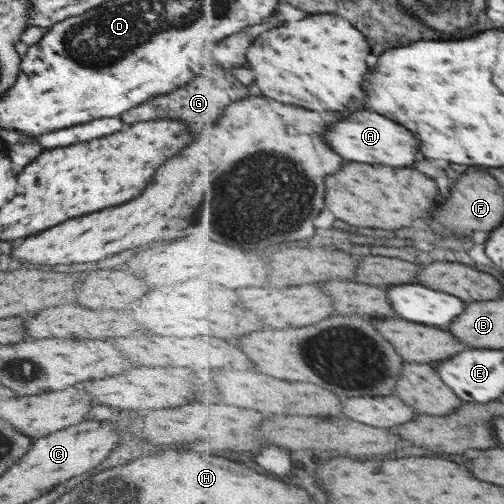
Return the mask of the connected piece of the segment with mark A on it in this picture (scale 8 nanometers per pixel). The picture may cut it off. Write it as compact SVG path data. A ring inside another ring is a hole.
M357 110L339 124L331 124L327 130L327 144L335 148L345 160L367 162L367 164L387 164L387 166L411 166L417 162L417 138L401 124L369 110Z

